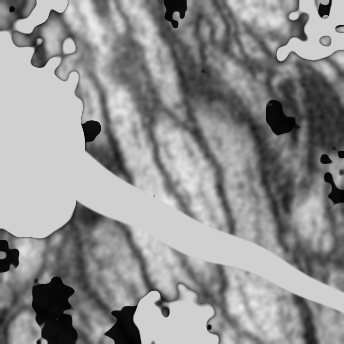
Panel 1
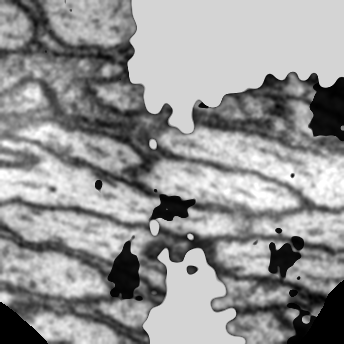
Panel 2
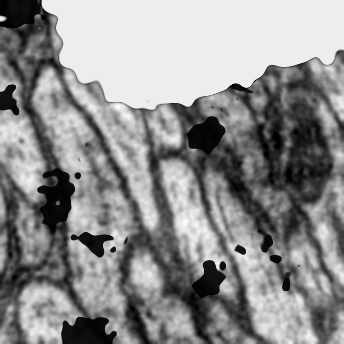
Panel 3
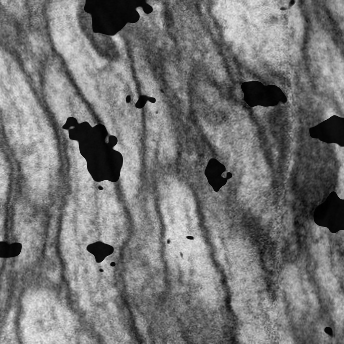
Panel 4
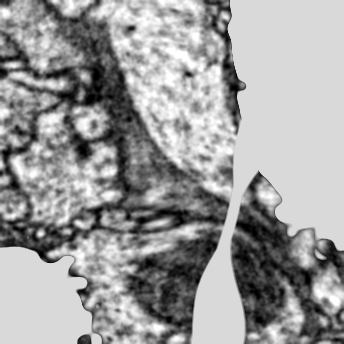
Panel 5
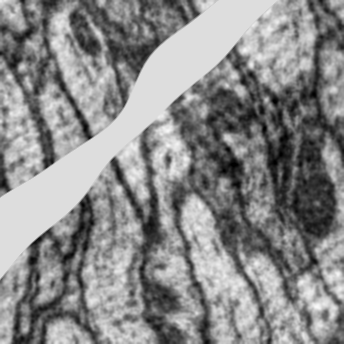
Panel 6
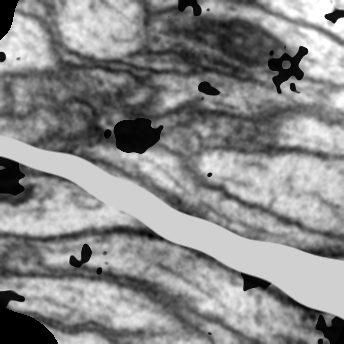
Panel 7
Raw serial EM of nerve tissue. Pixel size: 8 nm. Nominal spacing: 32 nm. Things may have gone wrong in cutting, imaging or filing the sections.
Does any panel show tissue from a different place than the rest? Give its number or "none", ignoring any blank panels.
5

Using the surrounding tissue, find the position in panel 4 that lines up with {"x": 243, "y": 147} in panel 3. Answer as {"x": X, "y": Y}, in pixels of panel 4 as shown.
{"x": 243, "y": 157}

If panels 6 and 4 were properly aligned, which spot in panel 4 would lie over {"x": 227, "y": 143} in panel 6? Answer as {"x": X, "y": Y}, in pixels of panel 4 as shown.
{"x": 206, "y": 136}

